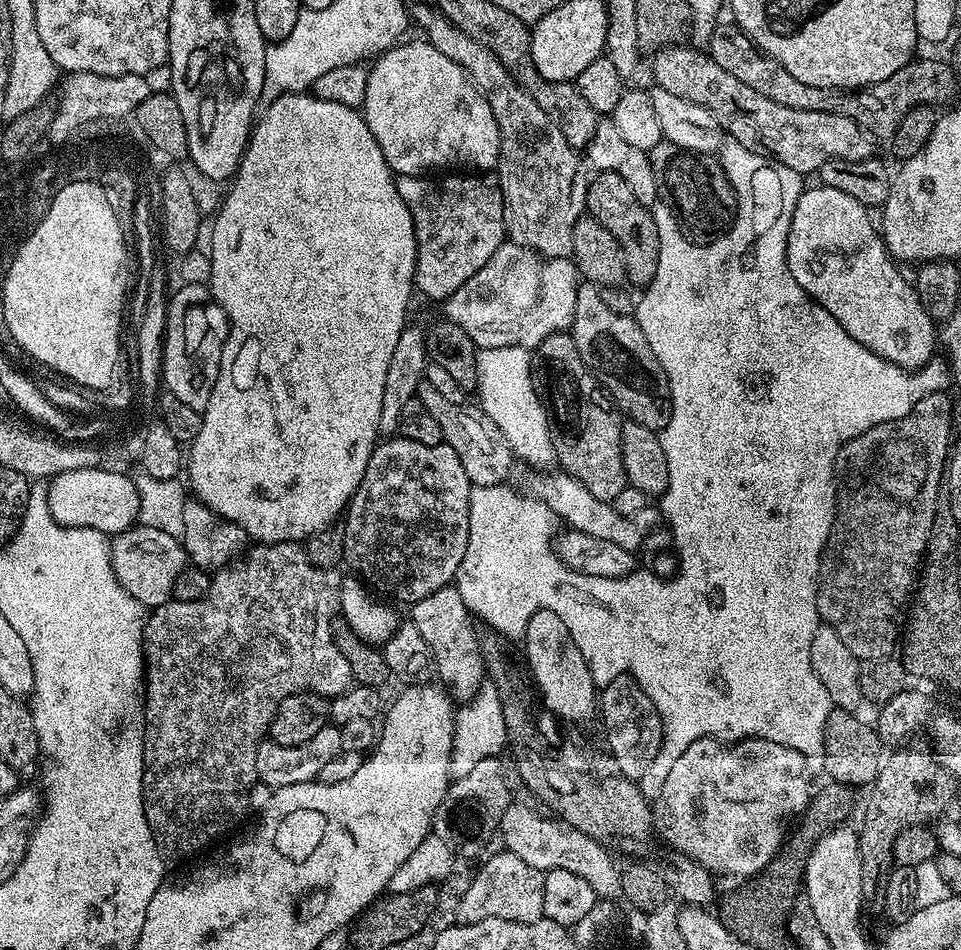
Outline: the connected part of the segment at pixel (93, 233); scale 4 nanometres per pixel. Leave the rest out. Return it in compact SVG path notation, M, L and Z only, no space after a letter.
M76 184L75 190L63 192L60 200L55 200L52 207L52 216L46 216L43 226L38 226L35 236L32 236L29 244L19 254L19 259L13 269L11 282L11 322L13 323L14 337L17 339L15 347L24 352L29 352L40 364L45 364L48 368L53 368L56 372L61 372L65 376L65 381L73 385L78 384L102 384L108 381L108 372L114 367L116 361L116 319L125 321L126 310L121 308L121 302L126 300L129 285L126 284L130 268L124 265L129 259L124 254L124 248L118 246L122 242L124 231L122 226L116 225L116 219L110 215L108 199L100 197L100 191L94 190L92 184Z

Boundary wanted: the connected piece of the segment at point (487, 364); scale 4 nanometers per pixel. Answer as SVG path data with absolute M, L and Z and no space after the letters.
M518 346L479 349L479 392L479 403L486 406L489 418L504 429L504 437L512 447L513 457L517 461L525 460L526 463L540 468L539 470L547 469L555 461L556 452L552 449L546 410L532 381L532 358L529 349Z

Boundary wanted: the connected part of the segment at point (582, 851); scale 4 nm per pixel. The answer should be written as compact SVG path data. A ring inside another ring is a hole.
M519 802L509 804L506 814L502 814L502 822L498 829L499 839L504 839L503 847L522 858L522 862L534 866L539 872L571 870L573 874L586 878L590 886L594 886L601 901L615 901L615 896L621 895L621 869L616 868L611 854L608 853L609 849L594 838L582 834L582 830L574 830L574 826L570 826L564 820L540 812L531 812L526 805Z

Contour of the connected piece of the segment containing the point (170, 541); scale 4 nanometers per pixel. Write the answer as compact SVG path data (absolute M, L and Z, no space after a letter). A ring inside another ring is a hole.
M137 523L111 537L112 566L120 583L145 609L151 610L173 599L172 591L178 576L189 567L189 556L179 539L163 530Z

